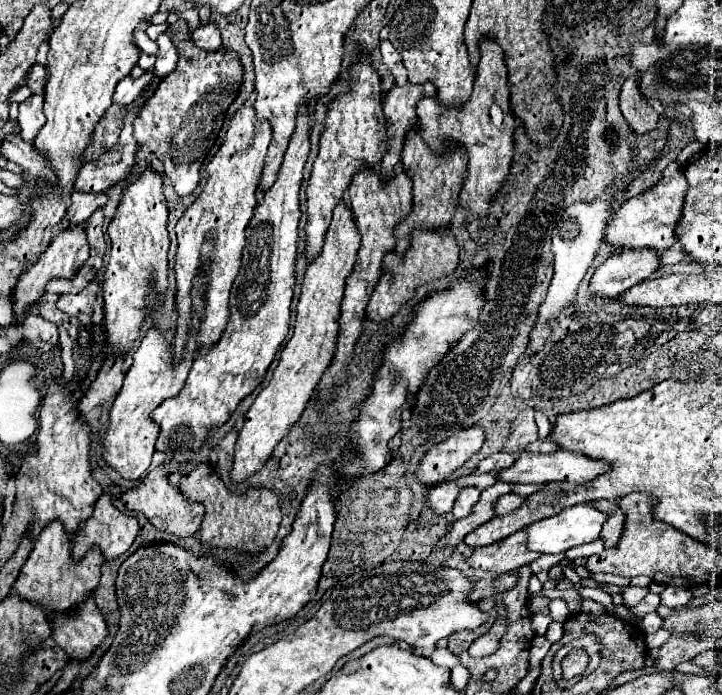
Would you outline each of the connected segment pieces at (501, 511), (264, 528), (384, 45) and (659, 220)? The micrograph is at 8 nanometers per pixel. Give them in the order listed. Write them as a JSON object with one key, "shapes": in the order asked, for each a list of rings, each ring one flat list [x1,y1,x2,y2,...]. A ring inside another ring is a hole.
{"shapes":[[[508,493,508,495,500,497,500,501,496,503,496,513,498,515,508,515,508,513,516,511,522,503,524,503,524,497,520,497,516,493]],[[200,465,182,479,180,491,188,501,204,505,204,519,200,525,200,541,204,547,238,549,254,559,254,555,270,547,278,533,278,525,282,521,278,497,264,487,248,489,244,495,234,495,222,483,220,473,216,473,208,465]],[[388,39,380,41,380,51,382,51,382,61,386,63,388,69,394,69,394,65,398,65,402,61,402,55,392,47,392,43]],[[670,163,656,187,626,201,620,207,620,211,614,215,612,223,608,225,608,233,606,233,606,239,612,245,616,245,616,253,624,249,642,249,642,247,656,249,656,251,672,247,676,243,674,231,682,215,686,189,688,185,684,179,684,169,678,163]]]}

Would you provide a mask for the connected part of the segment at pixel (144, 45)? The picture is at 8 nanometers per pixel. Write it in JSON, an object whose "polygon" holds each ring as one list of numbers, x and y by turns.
{"polygon":[[140,23,140,27,136,27,134,31,134,39,141,50,150,55,155,55,158,49,155,42,151,41,146,35,150,23]]}

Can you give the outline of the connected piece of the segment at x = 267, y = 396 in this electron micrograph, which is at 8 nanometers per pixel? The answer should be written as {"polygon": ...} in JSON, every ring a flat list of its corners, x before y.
{"polygon":[[340,203,334,211,330,229,326,233,322,255,306,269,296,307,294,333,280,353,280,363,274,369,268,387,260,391,260,395,254,399,252,407,246,413,244,429,240,431,236,441,236,453,230,473,230,479,234,483,242,483,254,471,260,471,264,467,264,463,272,457,274,447,288,435,288,431,300,419,302,411,306,409,306,403,314,395,318,381,328,369,336,349,342,293,348,275,352,275,358,247,360,247,360,233,354,225,352,211,344,203]]}

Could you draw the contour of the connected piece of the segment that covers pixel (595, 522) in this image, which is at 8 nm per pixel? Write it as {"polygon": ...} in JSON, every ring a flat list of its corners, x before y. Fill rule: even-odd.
{"polygon":[[586,503,566,507,558,515,542,519,542,521,536,521,530,527,526,527,528,549,536,551,536,553,564,553,570,547,592,543,592,541,598,539,600,529,602,529,602,525,604,525,604,521,608,517,610,517,610,513,602,513,602,511,598,511,598,509,594,509,594,507,586,505]]}

